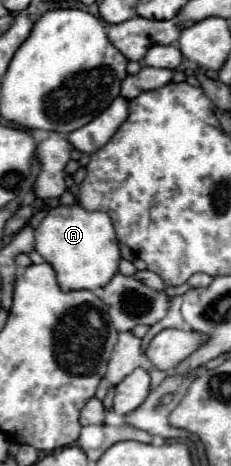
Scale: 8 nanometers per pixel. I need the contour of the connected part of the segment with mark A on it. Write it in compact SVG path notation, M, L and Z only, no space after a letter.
M80 204L56 206L34 230L36 252L56 270L58 286L68 290L96 290L118 272L120 248L114 226L104 212L88 212Z

